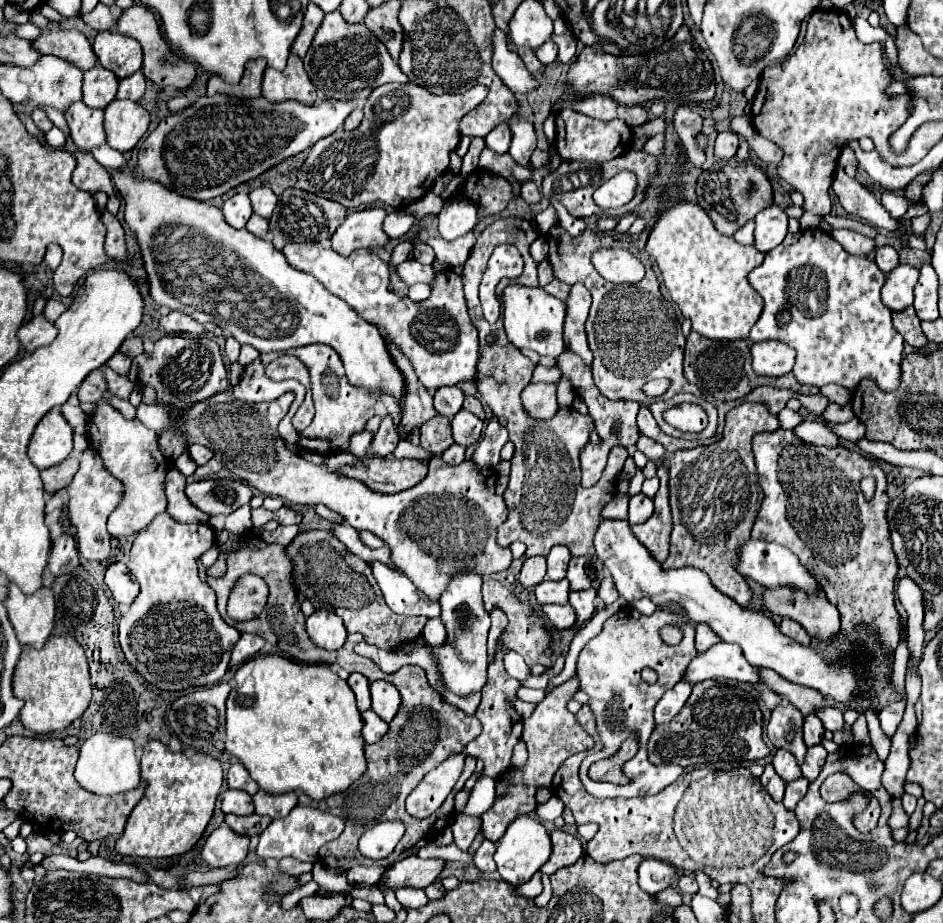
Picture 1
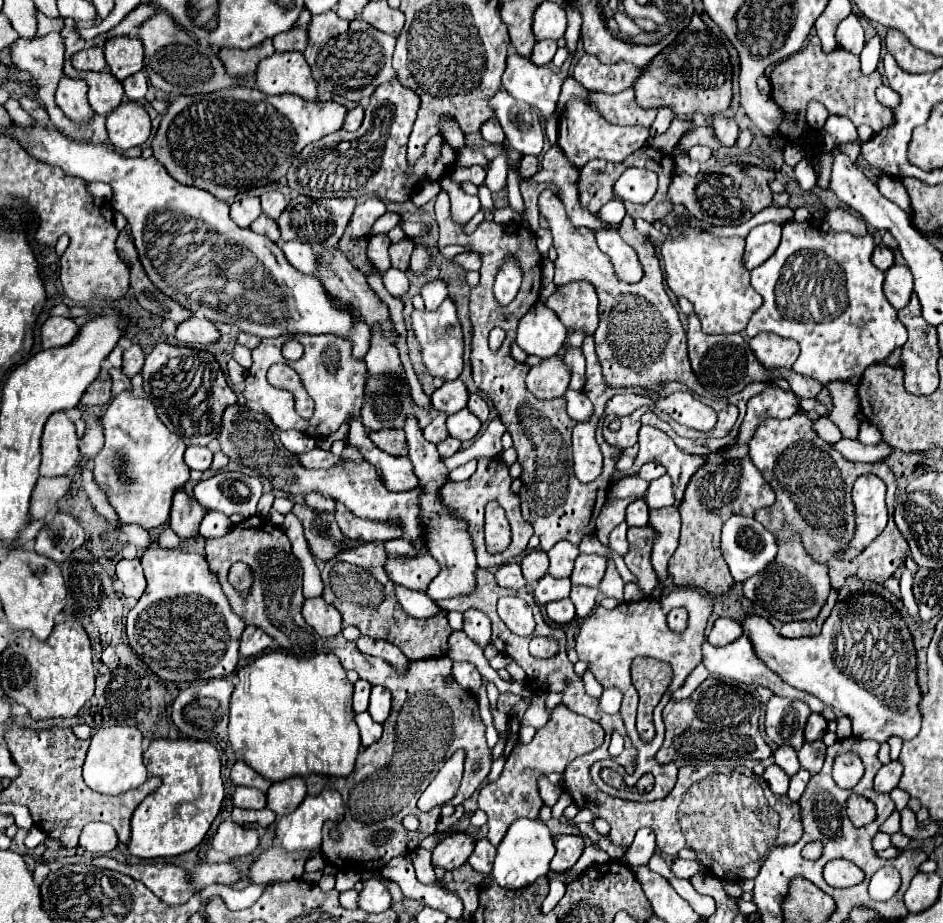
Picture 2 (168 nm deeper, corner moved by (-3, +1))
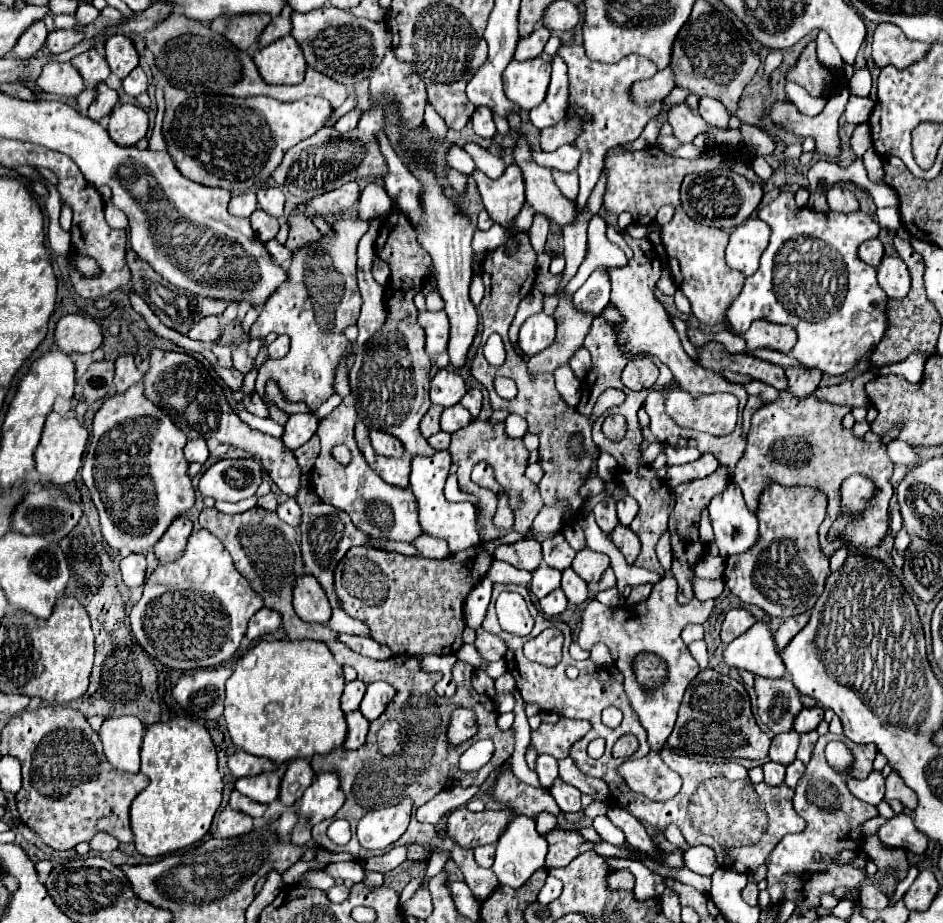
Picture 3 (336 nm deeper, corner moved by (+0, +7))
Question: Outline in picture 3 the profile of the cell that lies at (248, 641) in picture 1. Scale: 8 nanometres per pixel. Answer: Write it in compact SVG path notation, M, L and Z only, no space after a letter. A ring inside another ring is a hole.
M268 608L258 610L250 622L248 622L248 630L246 630L246 638L248 640L262 640L268 634L276 632L280 628L280 614Z

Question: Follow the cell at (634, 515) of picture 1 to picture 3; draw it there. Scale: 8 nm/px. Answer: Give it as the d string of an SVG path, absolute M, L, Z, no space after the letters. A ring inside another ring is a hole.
M624 496L618 504L616 504L616 512L618 512L618 520L624 526L630 526L632 520L638 514L638 502L632 496Z

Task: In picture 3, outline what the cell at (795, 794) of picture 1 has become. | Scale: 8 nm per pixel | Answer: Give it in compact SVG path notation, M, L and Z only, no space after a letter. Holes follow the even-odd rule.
M794 760L792 764L788 764L788 766L786 766L786 780L784 780L786 786L796 788L796 784L798 784L798 780L802 778L804 770L806 770L806 766L804 766L800 760Z

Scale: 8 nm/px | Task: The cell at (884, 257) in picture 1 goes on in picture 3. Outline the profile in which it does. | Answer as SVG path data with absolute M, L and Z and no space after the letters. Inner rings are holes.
M876 238L876 240L868 240L868 242L864 242L864 244L860 246L858 256L860 256L866 264L870 264L870 266L878 266L880 260L882 260L882 256L884 256L884 246L882 246L882 242L880 242L878 238Z

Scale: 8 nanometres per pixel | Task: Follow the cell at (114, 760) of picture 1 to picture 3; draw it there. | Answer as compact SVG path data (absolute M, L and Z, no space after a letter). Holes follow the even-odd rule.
M134 716L106 718L100 728L104 756L114 770L136 774L140 772L140 744L144 726Z

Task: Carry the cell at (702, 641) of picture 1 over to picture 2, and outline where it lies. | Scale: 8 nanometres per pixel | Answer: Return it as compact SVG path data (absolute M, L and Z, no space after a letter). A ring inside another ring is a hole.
M719 618L713 624L711 634L707 636L707 642L711 642L713 646L727 646L733 640L737 640L739 636L743 636L743 624L735 618Z

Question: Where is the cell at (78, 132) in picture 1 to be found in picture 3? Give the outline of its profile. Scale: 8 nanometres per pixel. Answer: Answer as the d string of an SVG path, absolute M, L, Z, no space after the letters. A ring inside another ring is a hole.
M70 62L46 64L42 74L38 76L36 84L40 86L42 92L50 92L50 94L64 96L64 98L78 96L80 92L86 90L84 80L80 78L80 72L76 72Z

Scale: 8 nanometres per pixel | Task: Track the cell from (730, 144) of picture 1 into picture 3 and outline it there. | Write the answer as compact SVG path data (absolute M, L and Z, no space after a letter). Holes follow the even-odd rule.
M700 98L700 116L716 126L716 128L726 128L728 126L728 120L730 120L730 114L728 110L724 108L722 102L716 102L716 98Z

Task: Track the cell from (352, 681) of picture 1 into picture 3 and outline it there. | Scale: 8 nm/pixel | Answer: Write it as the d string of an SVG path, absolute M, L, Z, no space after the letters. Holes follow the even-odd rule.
M360 680L348 682L346 688L344 688L344 694L342 694L342 710L344 712L358 710L358 706L362 702L362 696L364 696L364 690L366 690L364 682L360 682Z

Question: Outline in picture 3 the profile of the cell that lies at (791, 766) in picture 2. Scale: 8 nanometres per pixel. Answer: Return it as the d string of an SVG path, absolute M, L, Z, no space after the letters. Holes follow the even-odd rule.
M796 730L774 736L772 744L770 744L770 754L768 754L770 760L778 762L778 764L784 764L784 766L794 762L796 760L796 750L798 750L798 740L800 740L800 734Z

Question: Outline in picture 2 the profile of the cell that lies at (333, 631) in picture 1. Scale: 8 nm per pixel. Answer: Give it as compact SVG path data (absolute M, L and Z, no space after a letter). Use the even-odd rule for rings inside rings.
M309 598L303 602L305 622L323 638L337 636L343 628L339 610L333 604L327 604L323 598Z

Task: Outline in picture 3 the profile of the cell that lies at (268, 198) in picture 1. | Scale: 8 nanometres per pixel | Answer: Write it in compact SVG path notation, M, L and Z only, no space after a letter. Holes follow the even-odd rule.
M280 188L258 190L258 206L272 216L284 216L284 194L282 194L282 190Z

